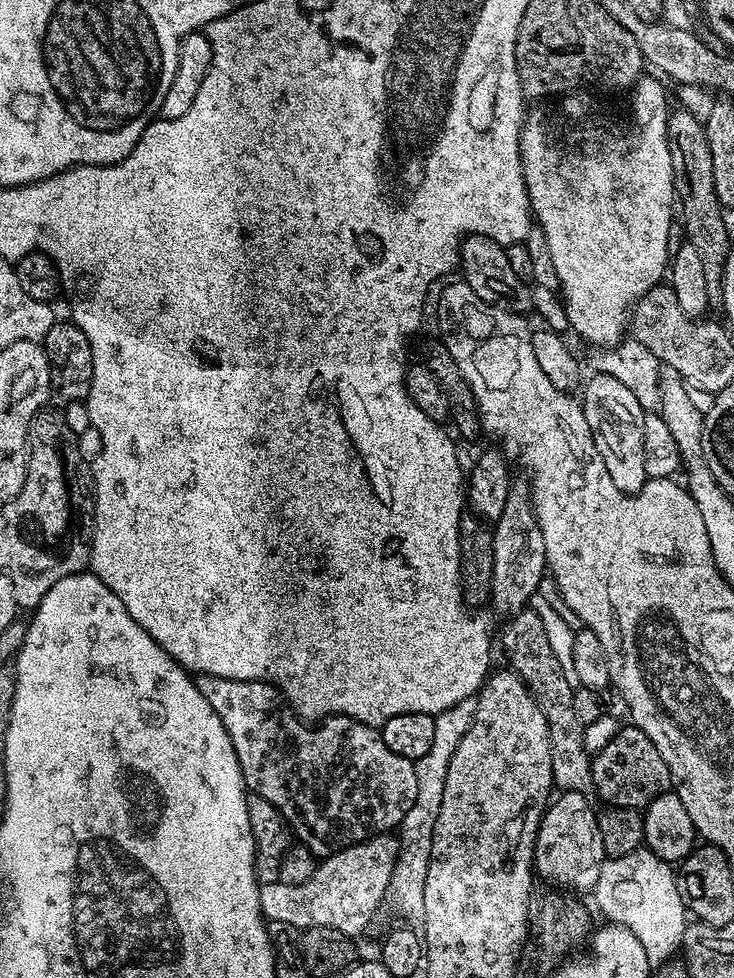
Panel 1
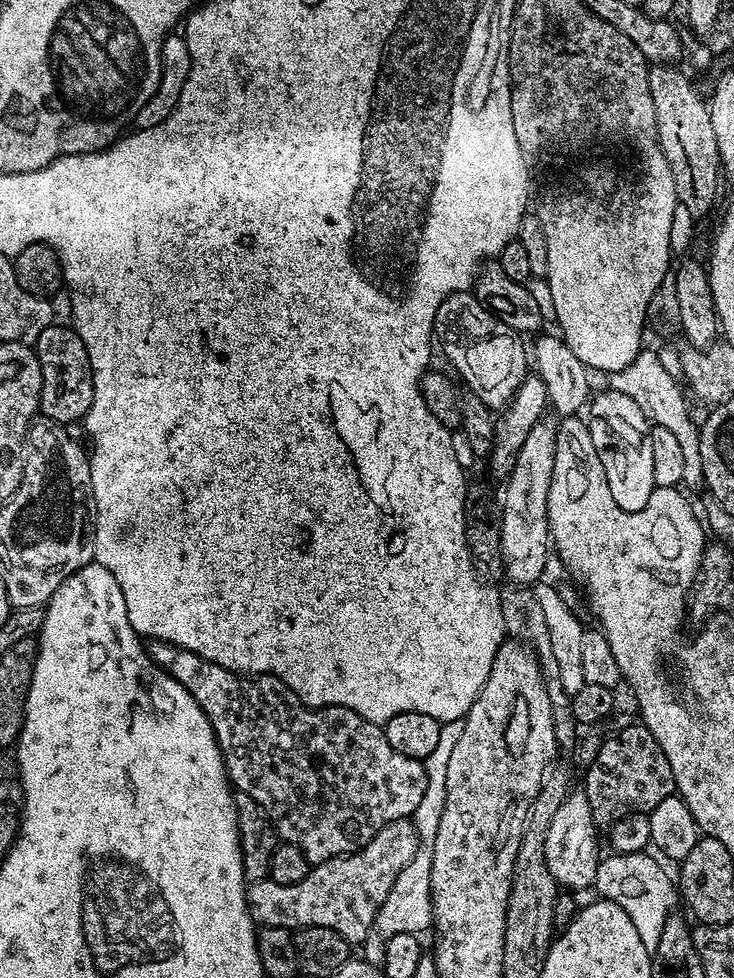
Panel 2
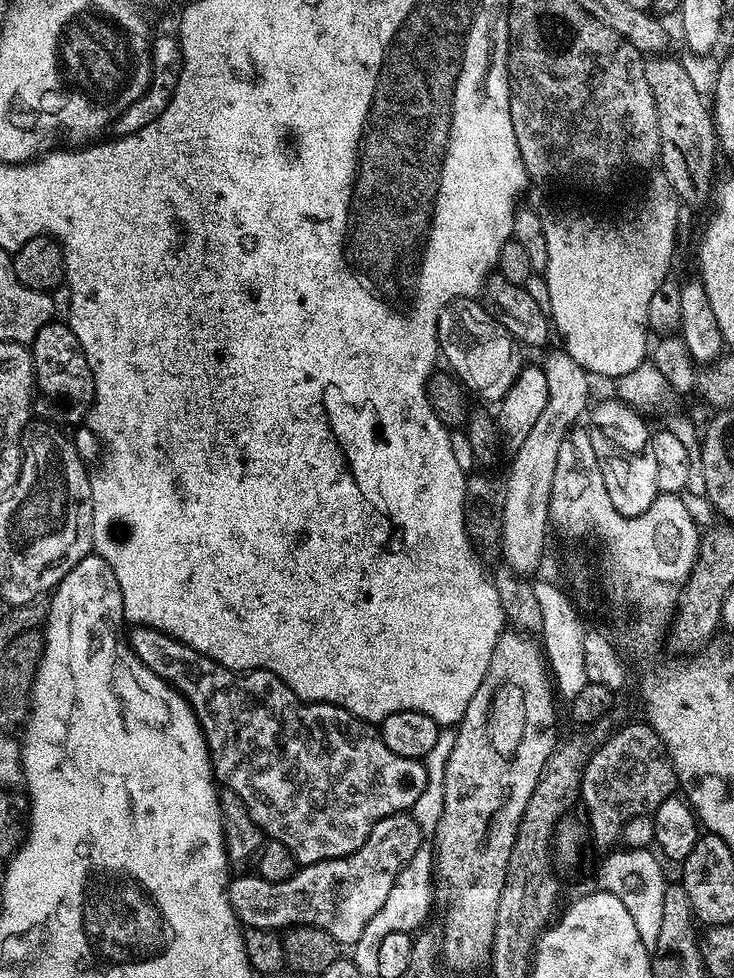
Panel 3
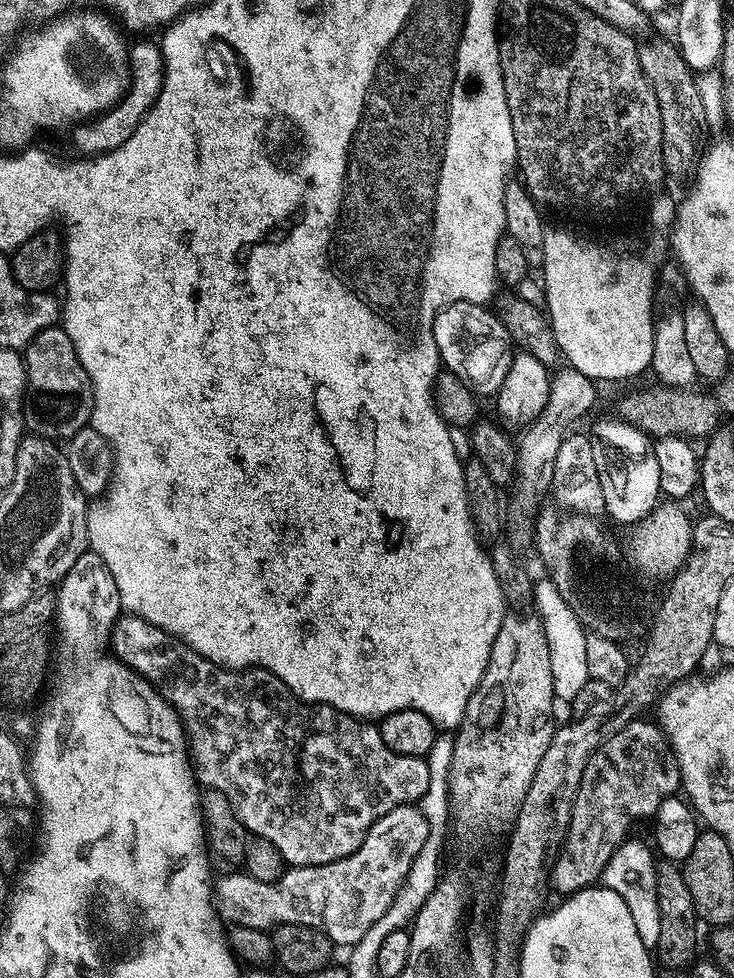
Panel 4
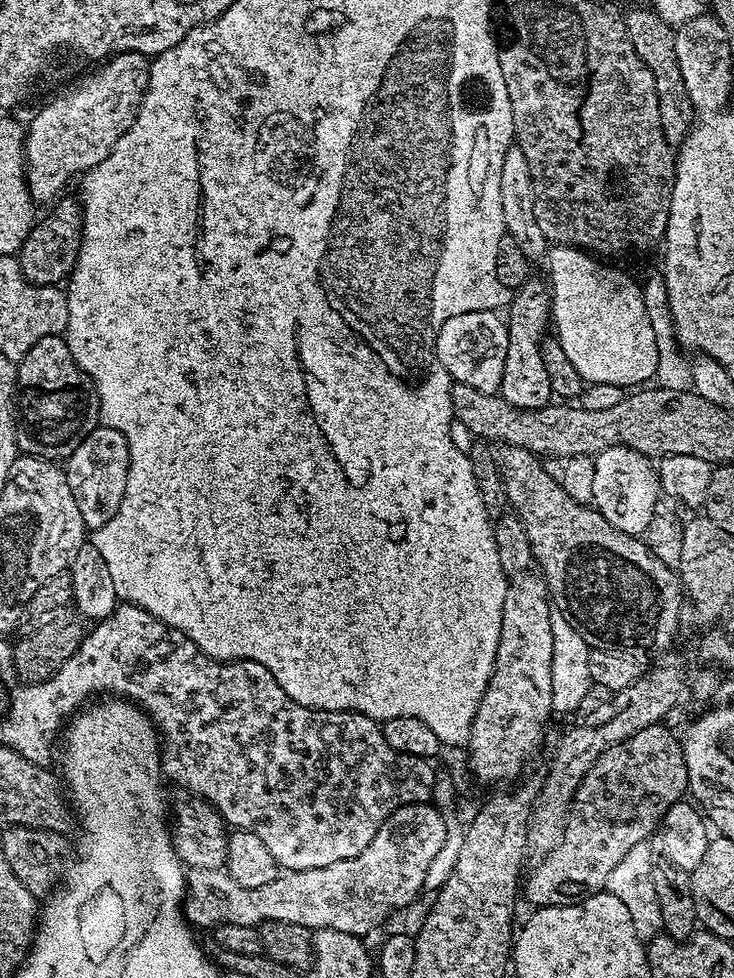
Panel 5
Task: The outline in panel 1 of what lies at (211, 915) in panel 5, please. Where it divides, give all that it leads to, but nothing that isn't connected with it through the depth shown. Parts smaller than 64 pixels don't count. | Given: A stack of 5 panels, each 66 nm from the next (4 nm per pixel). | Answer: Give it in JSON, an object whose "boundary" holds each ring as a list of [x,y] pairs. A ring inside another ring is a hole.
{"boundary":[[[381,834],[317,863],[314,874],[298,886],[289,884],[260,884],[260,905],[265,921],[290,922],[299,928],[333,928],[353,938],[372,920],[372,915],[385,903],[392,871],[398,855],[395,835]]]}

